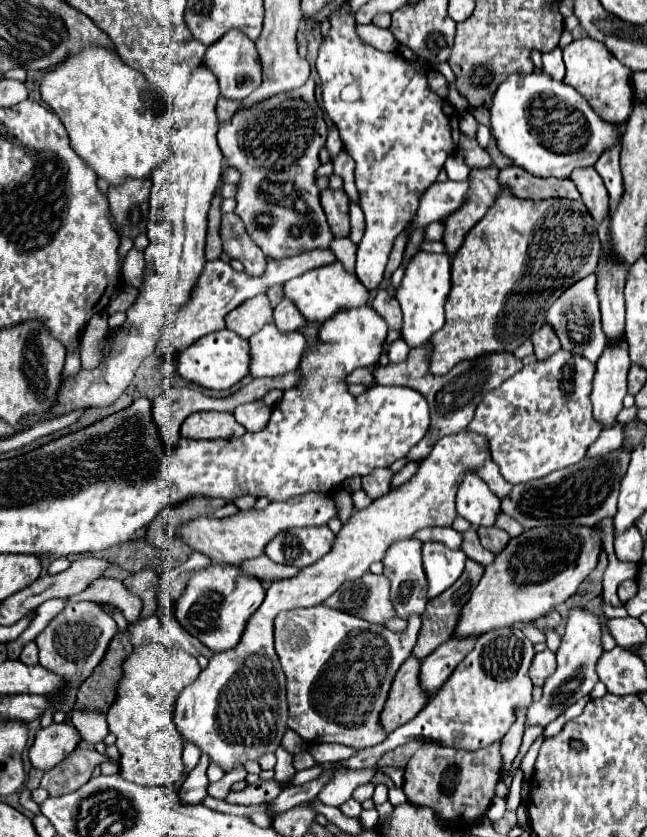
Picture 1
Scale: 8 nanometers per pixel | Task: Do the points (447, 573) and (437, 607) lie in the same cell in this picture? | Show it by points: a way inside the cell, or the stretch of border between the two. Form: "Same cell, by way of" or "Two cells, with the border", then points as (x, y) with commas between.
Two cells, with the border (428, 600), (441, 595), (443, 591), (446, 591), (453, 583), (456, 583), (464, 571), (466, 560), (468, 560)

